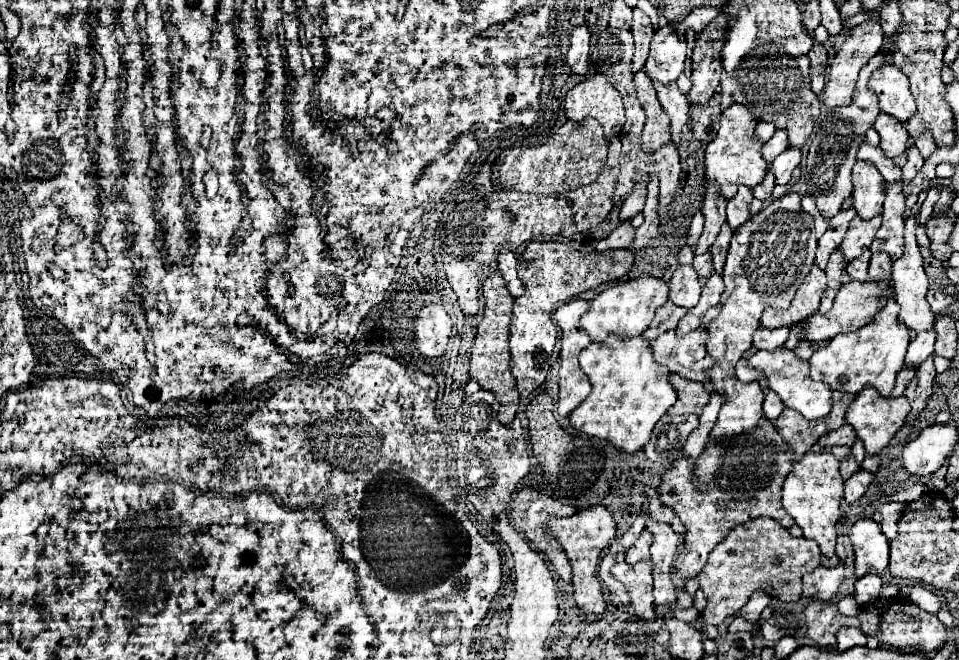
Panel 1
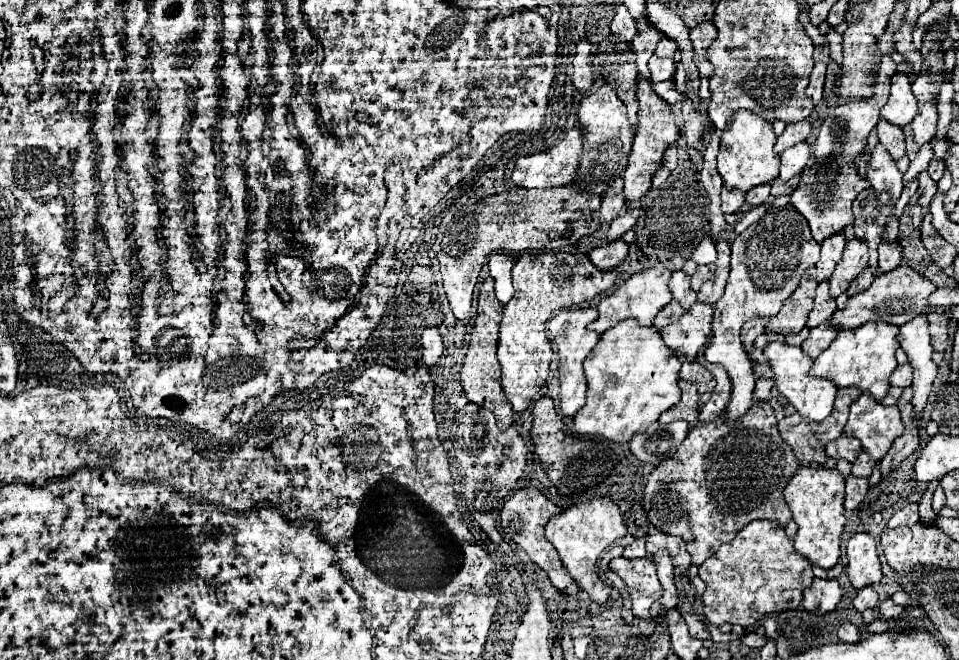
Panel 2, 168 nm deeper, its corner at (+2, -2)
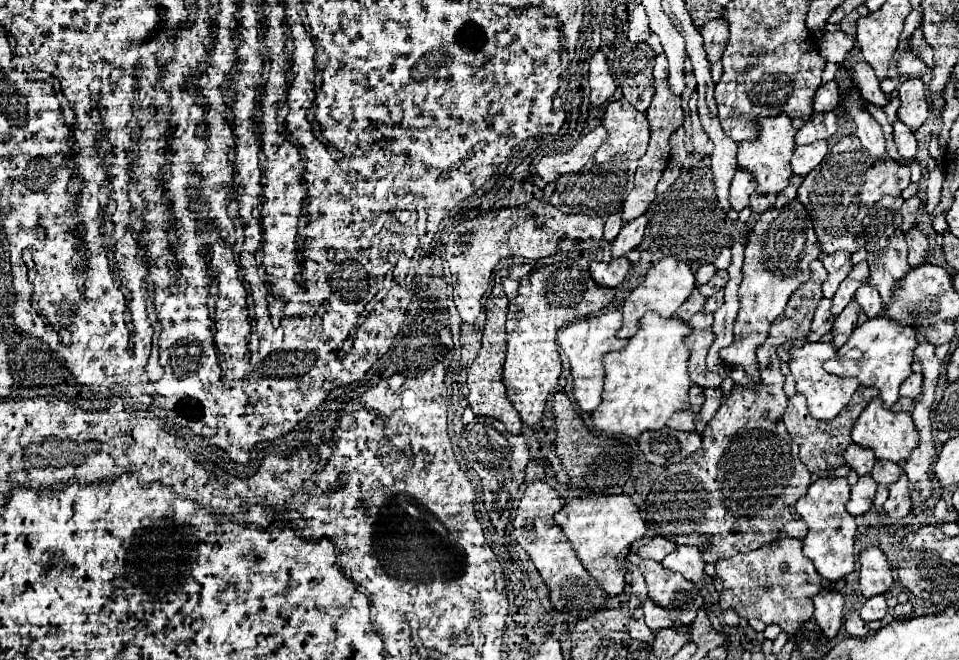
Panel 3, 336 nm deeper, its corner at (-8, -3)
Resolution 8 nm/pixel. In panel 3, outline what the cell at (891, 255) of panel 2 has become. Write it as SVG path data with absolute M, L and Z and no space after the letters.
M912 227L910 231L906 231L904 239L906 239L906 245L908 245L908 265L918 267L920 263L926 261L926 251L928 251L926 235L920 229Z

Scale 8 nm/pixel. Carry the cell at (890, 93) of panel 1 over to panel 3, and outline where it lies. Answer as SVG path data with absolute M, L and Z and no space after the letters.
M906 79L898 87L898 97L902 101L898 109L898 119L916 131L930 115L928 99L924 93L924 83L920 79Z

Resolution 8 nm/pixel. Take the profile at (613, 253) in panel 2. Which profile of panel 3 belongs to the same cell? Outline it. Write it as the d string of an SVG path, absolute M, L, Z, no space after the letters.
M618 257L608 263L598 263L598 261L590 263L590 275L602 287L618 287L624 281L628 269L630 269L630 261L626 257Z

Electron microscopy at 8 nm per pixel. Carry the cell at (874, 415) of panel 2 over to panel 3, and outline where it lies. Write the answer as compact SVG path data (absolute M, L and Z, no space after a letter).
M876 397L868 403L868 407L860 413L858 421L852 427L852 441L862 447L870 447L876 455L876 459L888 459L894 463L902 463L910 457L910 453L918 447L918 431L914 427L914 421L910 413L894 413L884 407L884 403Z

